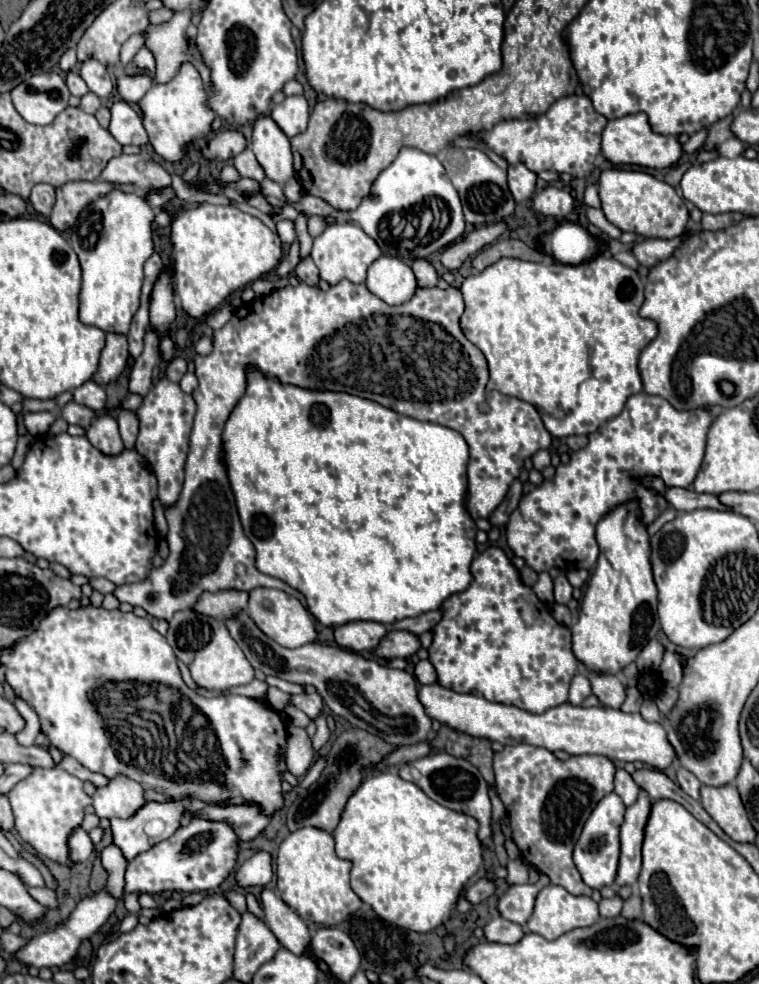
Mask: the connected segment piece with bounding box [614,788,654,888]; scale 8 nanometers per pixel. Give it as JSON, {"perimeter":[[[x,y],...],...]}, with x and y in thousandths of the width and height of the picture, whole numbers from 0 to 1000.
{"perimeter":[[[843,801],[843,809],[838,817],[825,821],[825,831],[817,841],[817,856],[819,856],[819,868],[817,868],[817,880],[809,900],[817,902],[817,898],[838,898],[843,882],[846,882],[846,856],[848,856],[848,841],[856,831],[859,823],[859,811],[848,801]]]}

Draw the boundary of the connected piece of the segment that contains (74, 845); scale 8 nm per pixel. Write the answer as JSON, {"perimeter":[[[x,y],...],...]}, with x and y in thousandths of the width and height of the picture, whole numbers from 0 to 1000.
{"perimeter":[[[101,840],[90,853],[90,862],[92,874],[97,874],[96,876],[109,876],[119,871],[124,859],[116,847],[107,840]]]}

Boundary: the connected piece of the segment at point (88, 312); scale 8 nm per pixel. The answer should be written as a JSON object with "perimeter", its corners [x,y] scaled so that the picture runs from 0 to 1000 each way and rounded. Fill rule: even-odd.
{"perimeter":[[[158,191],[126,201],[105,215],[92,238],[92,248],[108,270],[105,325],[111,329],[129,331],[137,337],[169,337],[171,325],[184,309],[187,272],[203,258],[200,226],[203,213],[195,203],[177,195],[161,195]]]}

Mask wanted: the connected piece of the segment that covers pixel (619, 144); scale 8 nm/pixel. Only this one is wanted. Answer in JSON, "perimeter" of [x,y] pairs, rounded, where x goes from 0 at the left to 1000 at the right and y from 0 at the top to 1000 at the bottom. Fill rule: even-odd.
{"perimeter":[[[833,116],[833,118],[804,122],[798,126],[798,130],[793,134],[793,157],[806,167],[838,167],[838,169],[851,169],[851,171],[872,173],[872,171],[888,169],[899,161],[901,152],[899,152],[899,146],[893,142],[893,138],[864,136],[856,130],[854,118]]]}

